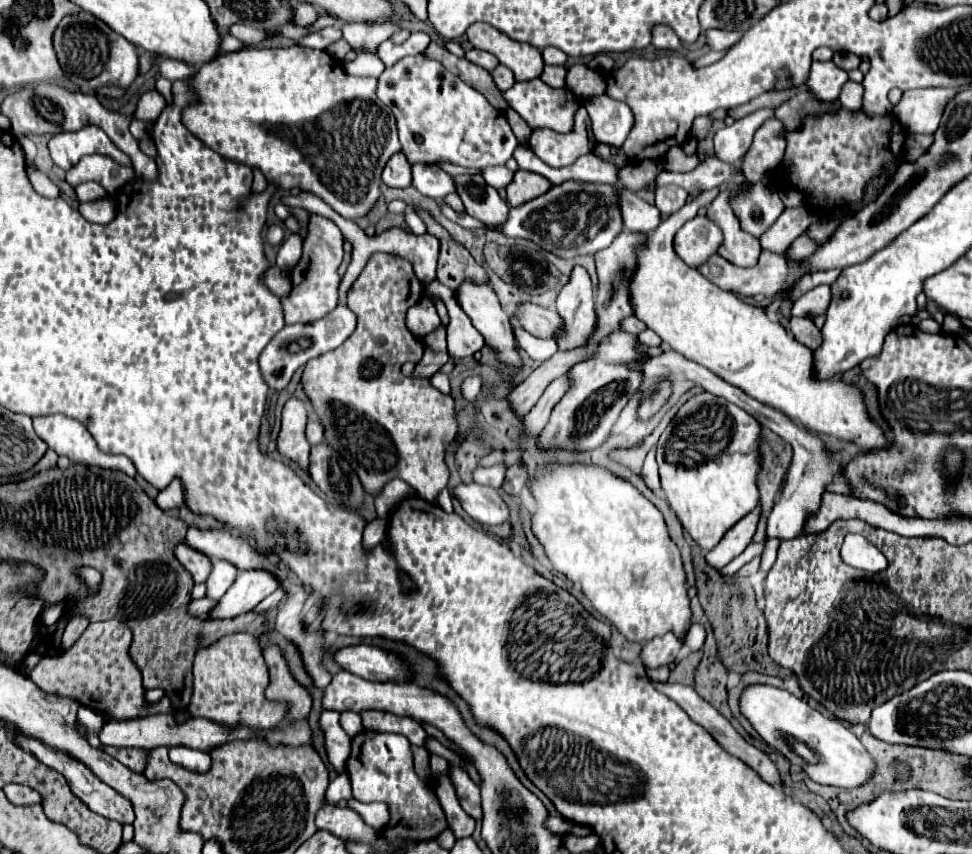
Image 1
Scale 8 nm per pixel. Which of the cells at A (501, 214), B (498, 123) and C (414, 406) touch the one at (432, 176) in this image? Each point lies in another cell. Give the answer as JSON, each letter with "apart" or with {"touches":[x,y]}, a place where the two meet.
{"A":{"touches":[455,184]},"B":{"touches":[425,163]},"C":"apart"}

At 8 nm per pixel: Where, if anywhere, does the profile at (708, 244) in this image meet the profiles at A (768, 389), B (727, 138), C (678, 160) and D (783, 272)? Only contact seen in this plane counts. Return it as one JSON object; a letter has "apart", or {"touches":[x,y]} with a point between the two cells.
{"A":{"touches":[673,245]},"B":"apart","C":"apart","D":{"touches":[707,259]}}

